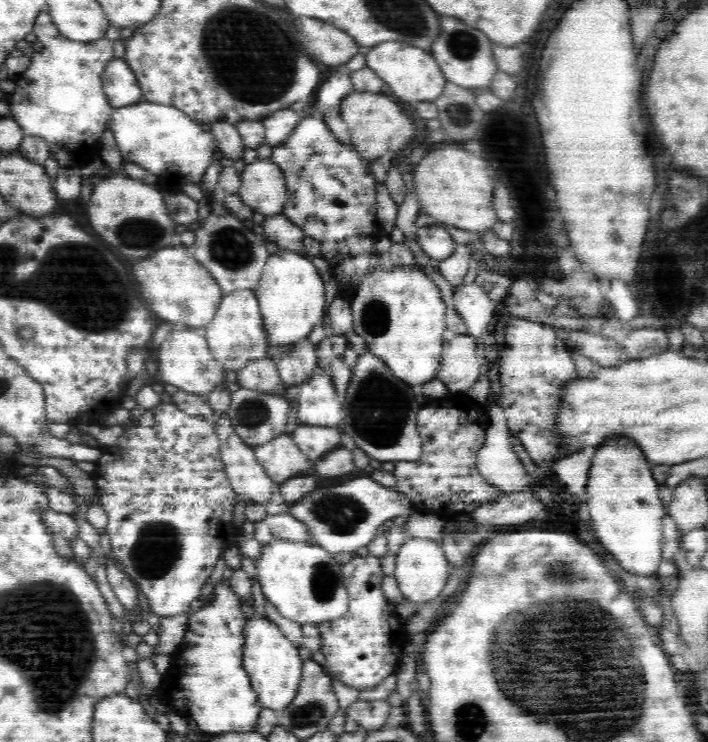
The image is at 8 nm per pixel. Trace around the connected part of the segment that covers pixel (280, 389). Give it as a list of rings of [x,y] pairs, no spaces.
[[[272,359],[248,361],[241,369],[236,371],[237,384],[241,388],[254,390],[258,394],[282,394],[287,389],[280,379],[277,366]]]

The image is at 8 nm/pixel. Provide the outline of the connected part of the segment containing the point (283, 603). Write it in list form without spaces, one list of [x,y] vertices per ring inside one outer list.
[[[273,540],[261,546],[260,556],[255,558],[256,577],[262,594],[275,606],[284,618],[290,618],[300,625],[333,621],[346,614],[350,596],[342,582],[342,565],[336,563],[335,555],[312,542],[293,540]]]

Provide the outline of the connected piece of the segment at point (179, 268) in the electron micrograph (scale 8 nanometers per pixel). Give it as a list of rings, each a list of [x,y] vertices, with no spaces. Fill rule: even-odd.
[[[184,246],[162,248],[154,256],[136,262],[132,272],[140,286],[140,297],[154,318],[178,322],[178,326],[204,329],[214,319],[224,295],[210,271],[198,264]]]

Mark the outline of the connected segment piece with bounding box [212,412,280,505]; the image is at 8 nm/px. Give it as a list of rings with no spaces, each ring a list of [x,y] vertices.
[[[215,413],[213,415],[213,423],[215,424],[215,433],[220,441],[221,458],[225,466],[226,476],[230,485],[237,494],[237,498],[244,502],[254,501],[260,504],[266,504],[272,493],[280,488],[280,483],[274,482],[265,471],[265,468],[257,462],[255,452],[250,445],[242,440],[234,432],[232,421],[228,413]]]

